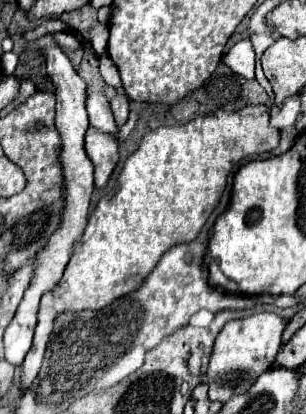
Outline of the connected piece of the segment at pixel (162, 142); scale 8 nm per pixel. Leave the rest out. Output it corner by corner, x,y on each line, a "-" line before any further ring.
254,104
238,112
218,110
214,114
198,116
196,120
190,120
188,124
182,124
182,126
180,124
160,126
144,134
136,152
132,152
124,162
124,168
116,180
114,194
102,196
98,206
90,214
84,234
72,248
72,256
64,270
64,276
52,290
48,290
42,296
34,342
22,364
20,392
26,392
30,388
30,384
34,382
40,370
44,350
52,332
52,322
54,322
54,316
58,316
58,312
98,310
110,304
112,300
116,300
118,296
134,292
134,288
138,288
138,284
148,276
150,268
154,268
154,264
158,262
158,256
162,256
166,248
178,242
194,240
194,236
198,236
200,228
204,226
204,222
208,220
210,212
216,208
224,192
226,176
230,174
232,166
246,156
276,148
278,142
280,142
280,132
268,124
268,108
254,106

